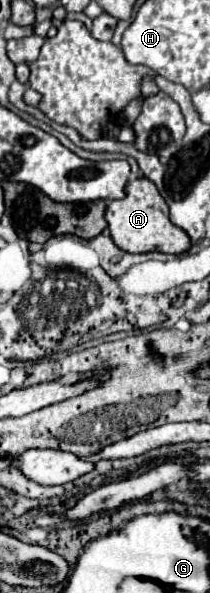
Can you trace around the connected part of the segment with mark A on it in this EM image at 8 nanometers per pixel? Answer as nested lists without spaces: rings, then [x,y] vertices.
[[[147,177],[133,179],[127,183],[125,193],[127,195],[123,199],[111,201],[107,205],[107,213],[105,213],[111,237],[123,251],[127,251],[127,253],[161,251],[161,253],[179,255],[179,253],[185,253],[191,249],[189,235],[169,221],[169,207],[165,203],[165,199],[159,195],[153,181],[149,181]]]

